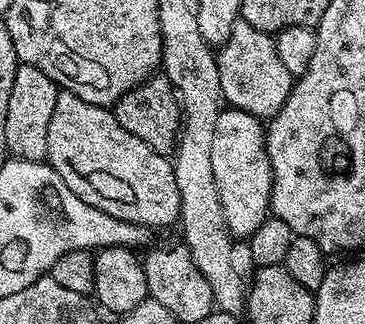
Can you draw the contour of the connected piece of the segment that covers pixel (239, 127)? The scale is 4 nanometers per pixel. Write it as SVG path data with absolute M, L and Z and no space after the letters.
M221 109L217 131L214 132L211 163L228 230L237 239L247 240L258 224L270 217L272 208L272 165L268 155L265 123L245 111Z

